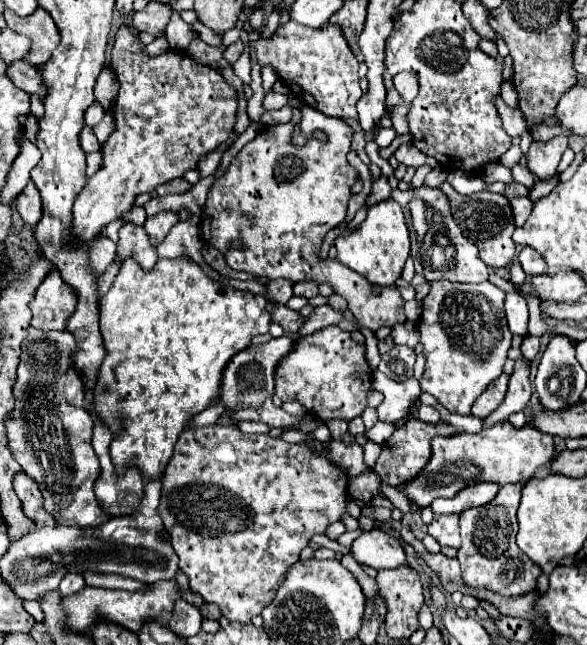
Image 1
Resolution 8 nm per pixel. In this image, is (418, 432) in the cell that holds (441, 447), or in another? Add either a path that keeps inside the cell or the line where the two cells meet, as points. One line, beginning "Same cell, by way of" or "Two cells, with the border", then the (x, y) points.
Two cells, with the border (403, 487), (403, 485), (414, 480), (430, 461), (432, 457), (431, 443), (435, 437), (450, 437), (461, 433)

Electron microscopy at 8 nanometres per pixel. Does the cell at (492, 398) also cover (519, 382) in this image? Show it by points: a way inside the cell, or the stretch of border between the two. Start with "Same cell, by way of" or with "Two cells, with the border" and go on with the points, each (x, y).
Two cells, with the border (483, 419), (492, 414), (504, 401), (509, 377)

